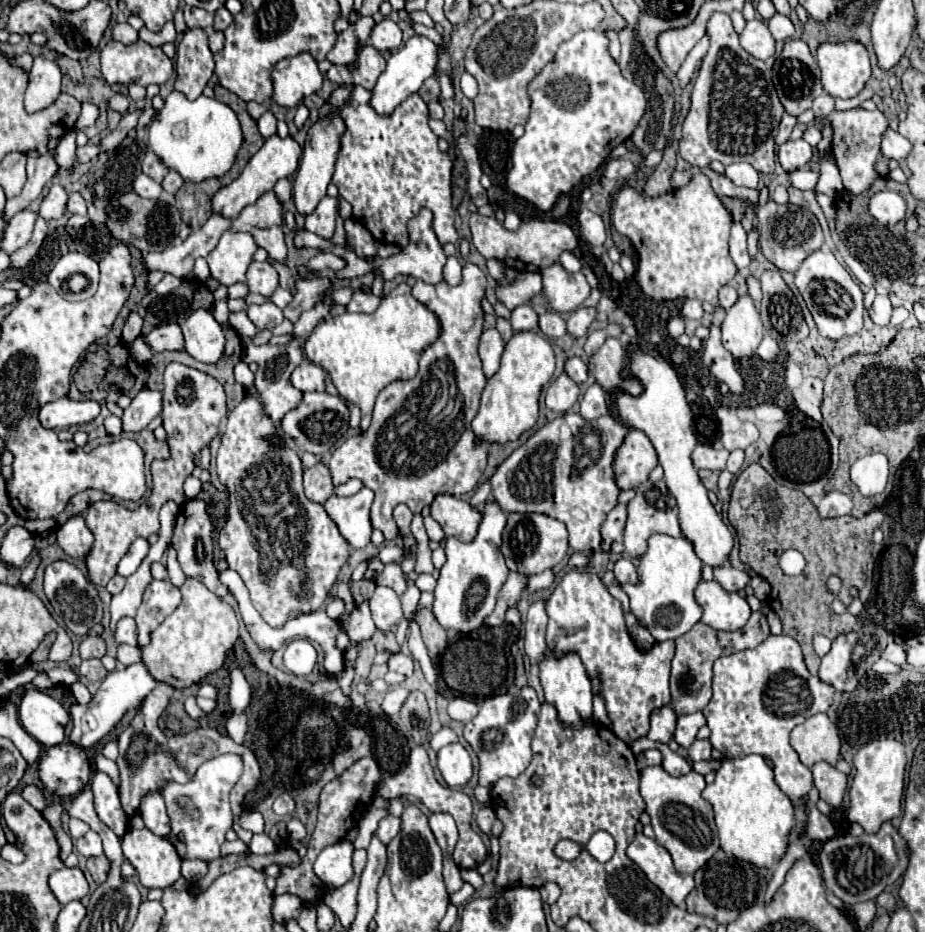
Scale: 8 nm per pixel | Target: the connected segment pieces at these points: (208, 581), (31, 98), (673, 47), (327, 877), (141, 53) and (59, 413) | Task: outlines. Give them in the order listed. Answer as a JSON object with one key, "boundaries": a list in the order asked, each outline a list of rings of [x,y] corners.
{"boundaries":[[[[194,498],[194,500],[188,500],[180,506],[180,514],[178,514],[178,520],[174,526],[172,546],[178,552],[178,562],[180,562],[186,576],[200,580],[218,598],[224,598],[226,594],[230,594],[230,590],[218,580],[218,572],[212,564],[212,522],[208,518],[206,504],[202,500]]],[[[34,58],[34,66],[30,70],[30,80],[24,96],[24,108],[30,110],[44,110],[46,106],[52,106],[60,94],[60,82],[62,74],[54,60],[48,58]]],[[[704,2],[698,18],[690,26],[678,28],[678,30],[668,30],[658,36],[658,46],[660,46],[662,58],[672,72],[678,72],[686,54],[706,34],[706,22],[710,20],[710,14],[714,14],[714,12],[710,12],[710,8],[714,8],[714,4],[722,4],[722,2]]],[[[342,840],[334,846],[328,846],[322,850],[314,862],[316,876],[328,886],[328,888],[340,888],[346,882],[354,878],[354,866],[352,866],[352,854],[354,846],[350,840]]],[[[110,40],[102,54],[100,54],[100,64],[102,64],[102,78],[108,84],[128,84],[128,82],[138,82],[142,86],[148,84],[164,84],[172,74],[174,74],[174,64],[172,60],[162,52],[160,46],[150,46],[148,42],[136,40],[130,46],[124,46],[116,40]]],[[[111,390],[108,398],[100,402],[94,402],[94,400],[74,402],[70,398],[60,398],[56,402],[48,402],[48,404],[40,406],[38,420],[42,422],[42,426],[52,428],[52,430],[64,430],[64,428],[74,426],[74,424],[86,424],[98,416],[102,404],[106,404],[107,401],[116,402],[119,397],[118,390],[116,392]]]]}

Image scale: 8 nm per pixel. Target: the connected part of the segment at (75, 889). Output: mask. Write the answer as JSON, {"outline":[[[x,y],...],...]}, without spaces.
{"outline":[[[60,868],[50,876],[50,888],[60,904],[68,904],[72,900],[82,900],[88,896],[90,888],[80,868]]]}

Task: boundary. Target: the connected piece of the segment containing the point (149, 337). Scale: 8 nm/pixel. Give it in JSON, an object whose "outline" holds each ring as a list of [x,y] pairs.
{"outline":[[[178,324],[156,326],[150,334],[140,336],[140,338],[150,346],[154,354],[162,350],[182,350],[182,332]]]}

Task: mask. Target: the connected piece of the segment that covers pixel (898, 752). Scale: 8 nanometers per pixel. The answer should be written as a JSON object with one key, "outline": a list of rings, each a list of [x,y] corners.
{"outline":[[[896,740],[868,742],[854,754],[854,768],[856,776],[850,788],[848,820],[858,822],[866,834],[876,834],[884,822],[900,814],[900,802],[904,792],[904,768],[906,768],[904,744]]]}

